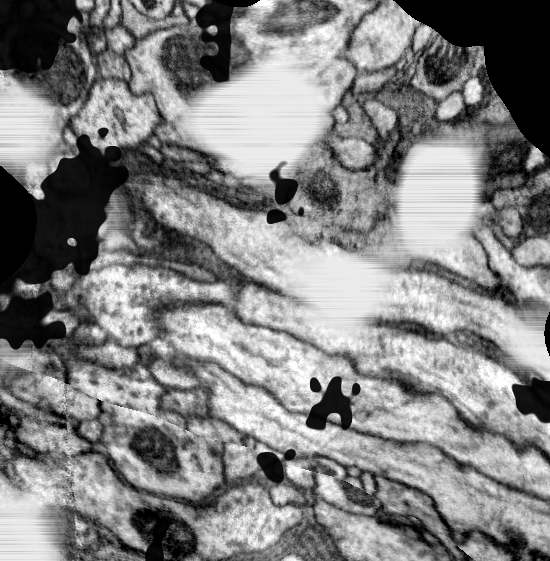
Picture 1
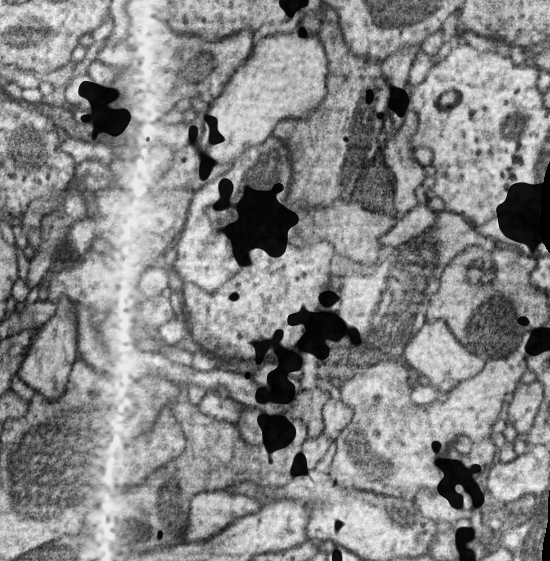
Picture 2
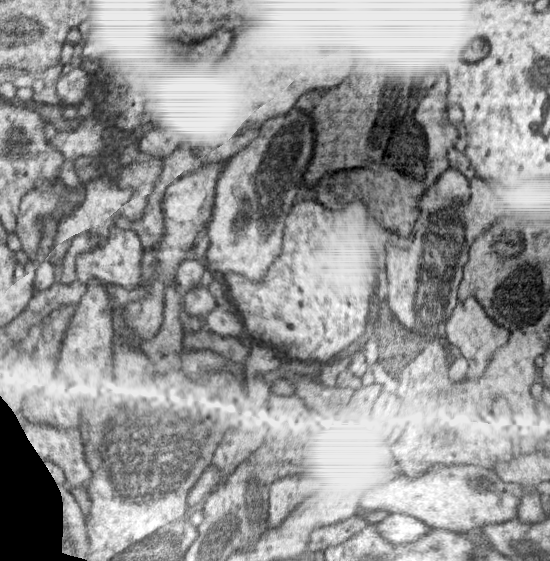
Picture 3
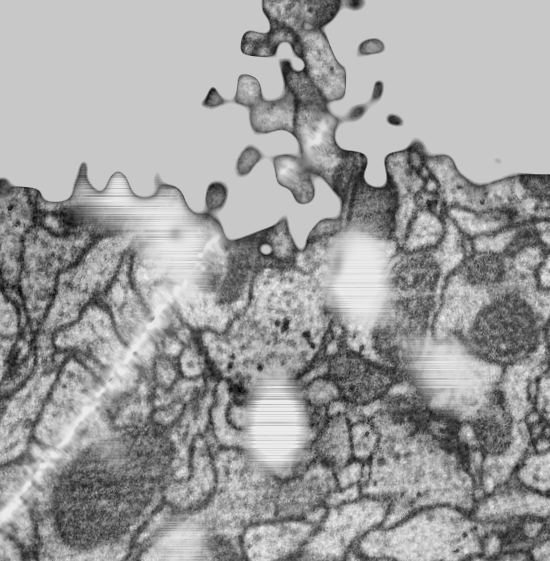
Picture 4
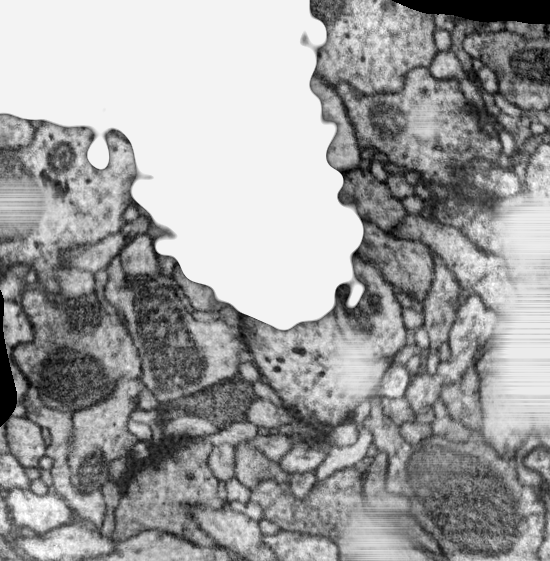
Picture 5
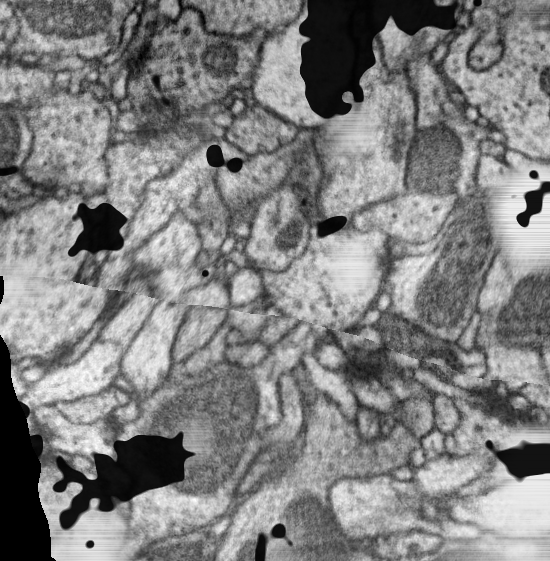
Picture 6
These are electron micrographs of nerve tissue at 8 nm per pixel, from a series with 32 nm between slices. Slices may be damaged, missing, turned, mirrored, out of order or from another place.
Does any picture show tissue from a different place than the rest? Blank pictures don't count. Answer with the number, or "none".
1

